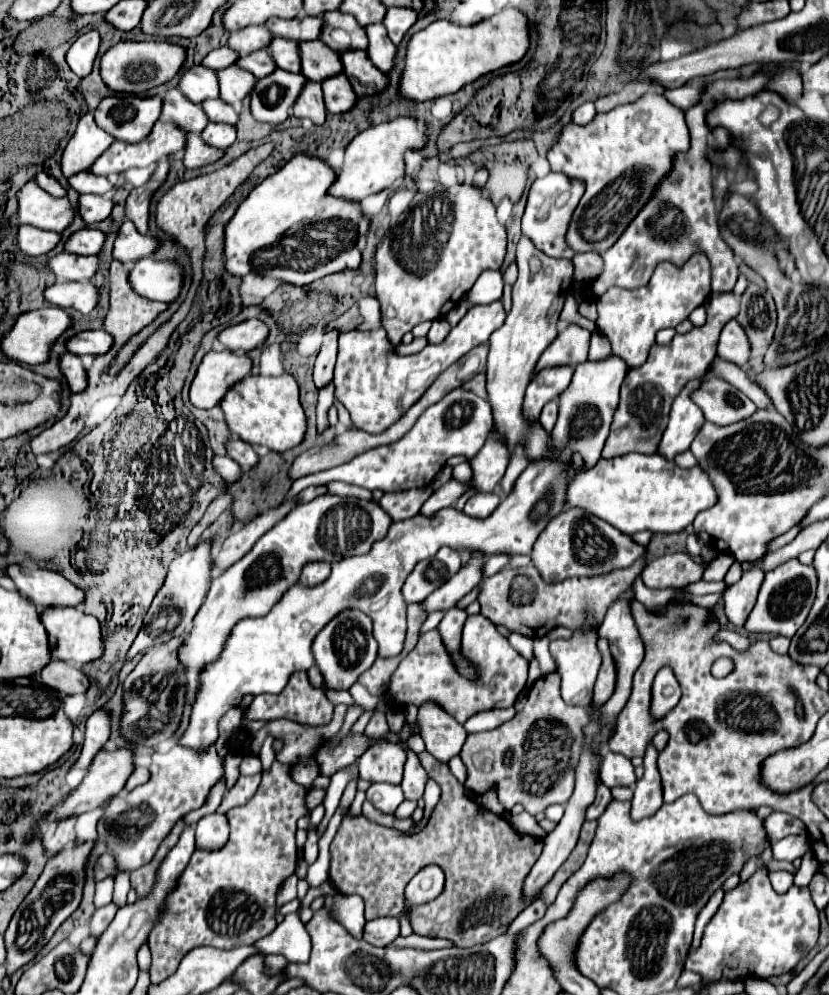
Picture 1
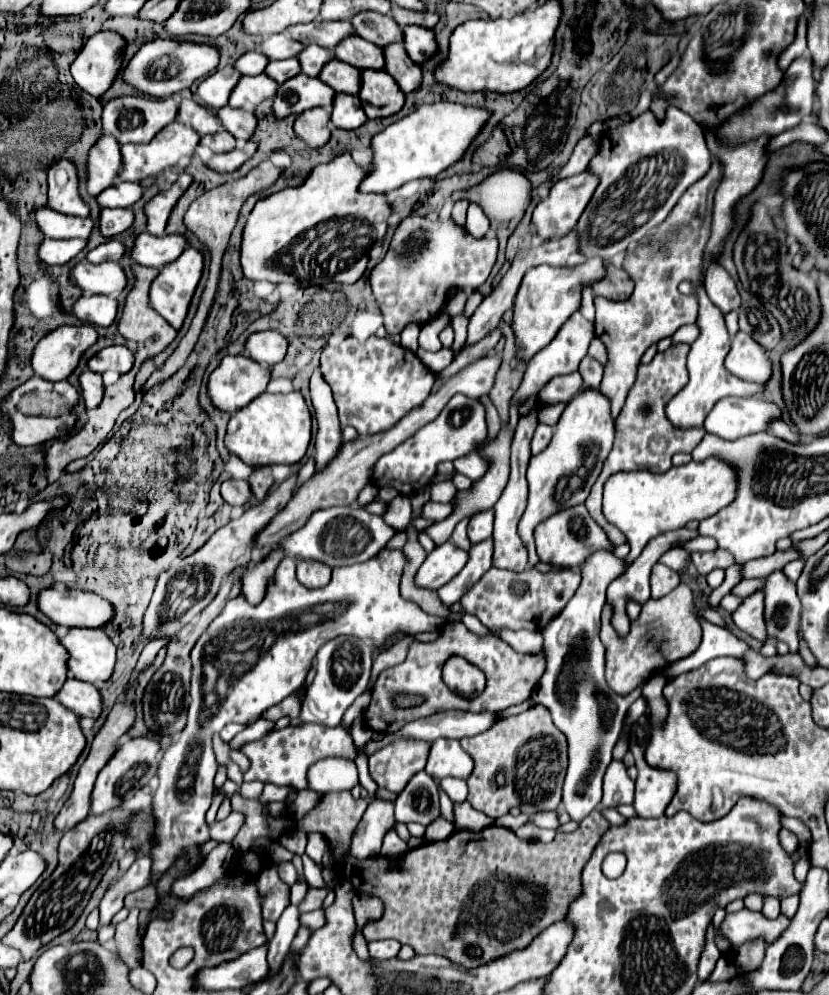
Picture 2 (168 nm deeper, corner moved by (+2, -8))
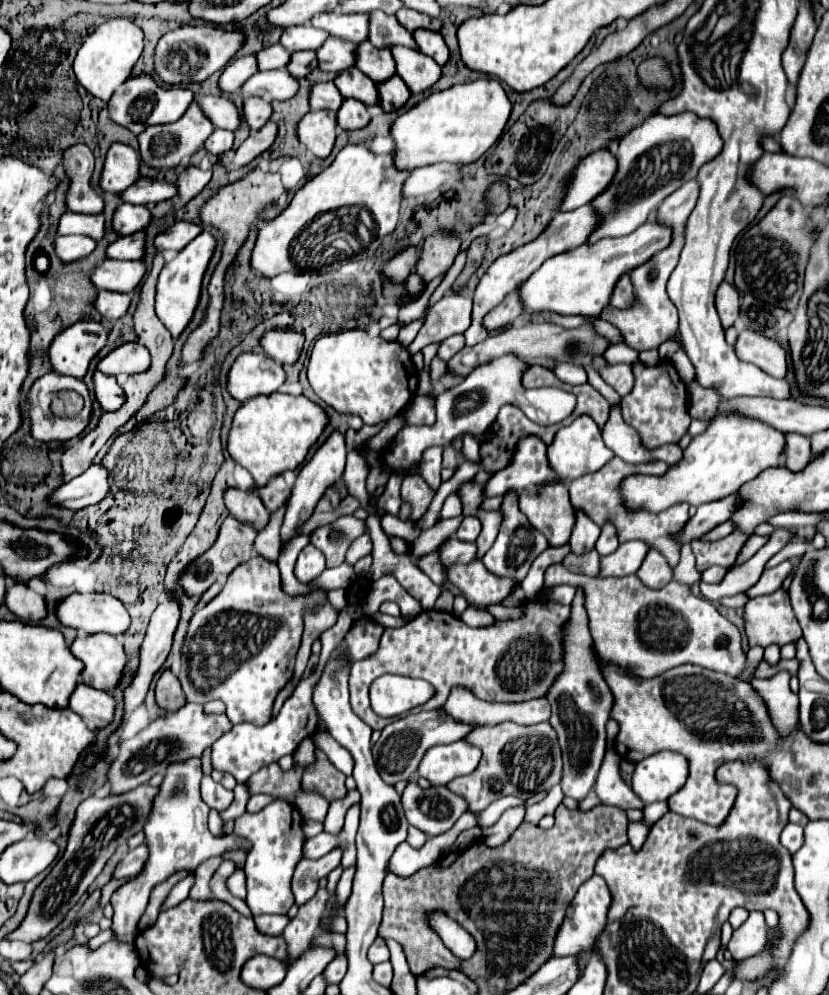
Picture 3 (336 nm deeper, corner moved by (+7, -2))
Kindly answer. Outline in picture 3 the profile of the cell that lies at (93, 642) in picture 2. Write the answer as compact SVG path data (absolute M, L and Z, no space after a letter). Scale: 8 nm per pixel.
M89 635L89 637L77 637L71 645L71 651L77 659L85 663L83 669L83 683L109 691L119 685L123 679L123 671L127 665L127 657L123 651L121 637L113 635Z

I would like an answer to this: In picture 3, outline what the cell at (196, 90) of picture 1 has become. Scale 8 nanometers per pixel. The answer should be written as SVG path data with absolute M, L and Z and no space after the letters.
M247 55L247 57L239 57L235 61L231 61L223 71L221 71L221 77L219 77L219 87L223 91L239 91L243 87L243 83L255 75L259 71L257 67L257 57L255 55Z

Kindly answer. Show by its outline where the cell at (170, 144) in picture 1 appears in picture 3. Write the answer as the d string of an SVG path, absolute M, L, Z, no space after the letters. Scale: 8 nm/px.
M191 103L191 107L185 111L185 115L175 121L175 123L167 123L167 125L153 125L147 127L147 131L139 133L139 147L141 147L141 159L149 165L149 167L157 167L157 169L169 169L169 167L177 167L183 159L189 159L205 141L207 137L213 133L215 125L211 123L211 119L207 119L207 115L203 113L203 109L199 107L199 103Z

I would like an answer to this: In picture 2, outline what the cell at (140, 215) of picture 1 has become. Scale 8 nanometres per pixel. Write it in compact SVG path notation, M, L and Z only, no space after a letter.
M182 173L178 177L178 181L172 183L170 189L160 191L156 197L152 197L146 205L144 205L144 213L146 213L146 231L150 235L164 235L164 227L168 221L168 215L174 207L174 203L178 201L178 197L186 191L186 187L192 183L192 177Z

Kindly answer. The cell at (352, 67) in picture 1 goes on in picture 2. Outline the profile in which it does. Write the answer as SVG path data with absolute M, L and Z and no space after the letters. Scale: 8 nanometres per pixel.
M360 69L358 97L368 119L394 115L404 105L404 93L400 93L396 81L386 71L376 69Z

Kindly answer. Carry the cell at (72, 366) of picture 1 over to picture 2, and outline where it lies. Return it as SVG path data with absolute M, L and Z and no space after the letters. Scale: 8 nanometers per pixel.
M84 369L80 373L80 389L82 389L82 399L88 409L98 407L102 399L102 377L90 369Z

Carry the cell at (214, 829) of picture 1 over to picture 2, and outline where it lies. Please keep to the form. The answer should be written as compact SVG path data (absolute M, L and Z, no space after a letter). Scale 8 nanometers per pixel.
M232 811L226 819L222 819L222 821L216 821L214 825L210 825L210 837L212 839L234 839L236 837L236 833L240 831L240 827L242 827L242 823L244 823L244 815L242 813L236 813L236 811Z

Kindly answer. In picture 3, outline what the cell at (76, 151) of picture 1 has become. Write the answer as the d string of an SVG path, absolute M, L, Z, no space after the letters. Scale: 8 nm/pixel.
M113 143L101 173L103 191L121 193L127 187L131 187L137 179L139 179L139 155L135 157L135 149L123 143Z

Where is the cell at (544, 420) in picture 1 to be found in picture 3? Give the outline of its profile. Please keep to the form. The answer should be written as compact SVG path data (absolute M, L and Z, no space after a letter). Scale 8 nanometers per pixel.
M527 437L519 441L513 463L507 469L495 473L487 481L485 491L487 497L495 497L505 495L507 491L521 491L525 487L557 479L559 477L551 471L547 461L547 447L541 443L541 439Z

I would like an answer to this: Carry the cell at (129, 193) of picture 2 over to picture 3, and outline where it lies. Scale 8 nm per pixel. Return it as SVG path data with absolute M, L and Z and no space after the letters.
M141 177L127 191L123 191L121 197L125 203L135 203L135 205L159 203L159 201L177 197L177 185L167 183L167 181L155 181L155 179Z

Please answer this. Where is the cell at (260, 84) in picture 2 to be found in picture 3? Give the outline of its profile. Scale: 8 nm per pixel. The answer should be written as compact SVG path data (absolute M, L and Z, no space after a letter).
M259 71L241 89L243 97L261 97L267 101L287 101L299 91L297 79L287 71Z

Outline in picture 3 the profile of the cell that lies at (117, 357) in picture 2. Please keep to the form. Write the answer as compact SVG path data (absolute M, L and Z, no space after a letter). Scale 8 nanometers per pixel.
M123 343L99 363L99 371L103 371L105 375L135 375L147 371L149 367L151 355L141 343Z

